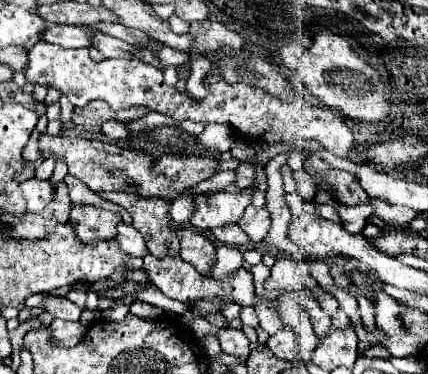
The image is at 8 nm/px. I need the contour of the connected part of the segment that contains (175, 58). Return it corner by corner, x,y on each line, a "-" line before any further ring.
162,45
158,51
152,51
156,57
158,57
158,61
164,65
164,67
168,67
168,65
182,65
182,63
188,63
190,61
190,57
184,53
184,51
178,51
178,49
172,49
172,47
166,47
166,45

